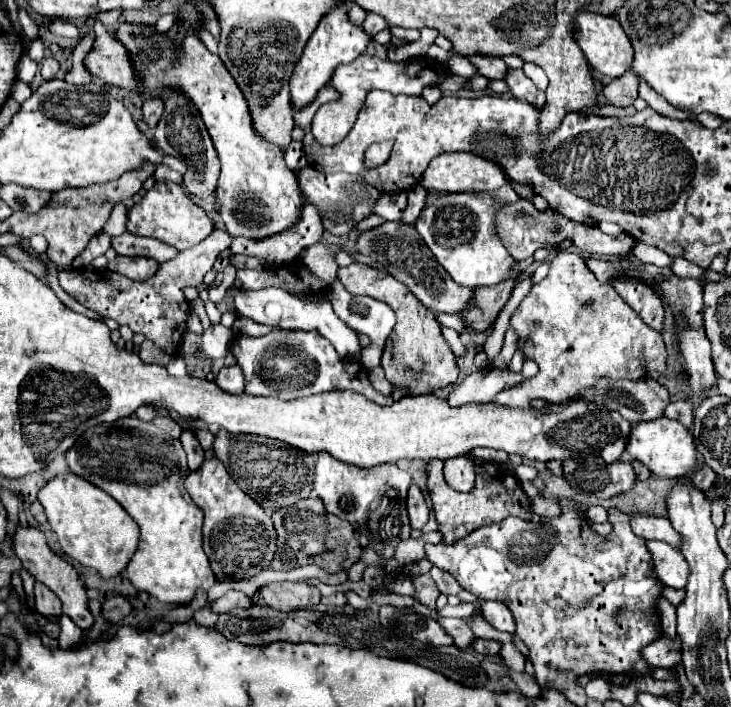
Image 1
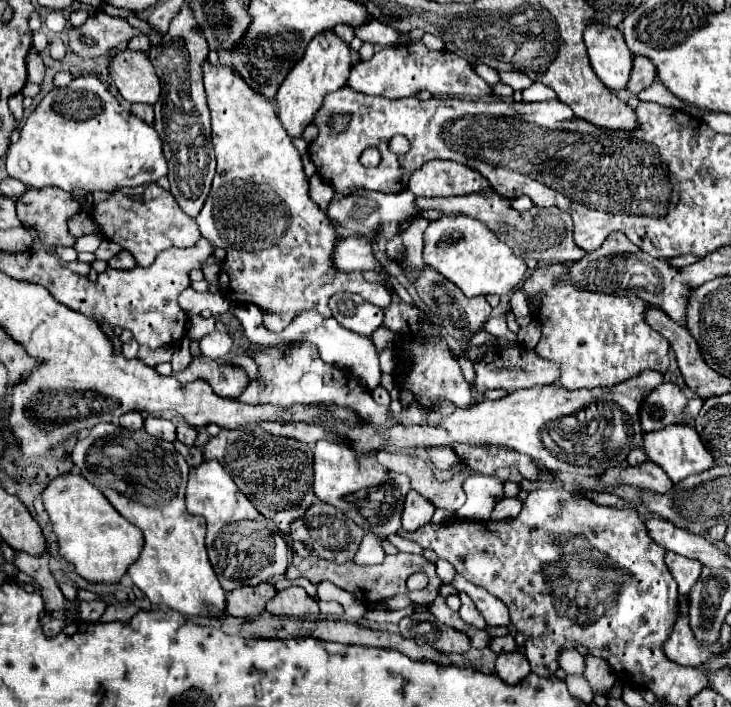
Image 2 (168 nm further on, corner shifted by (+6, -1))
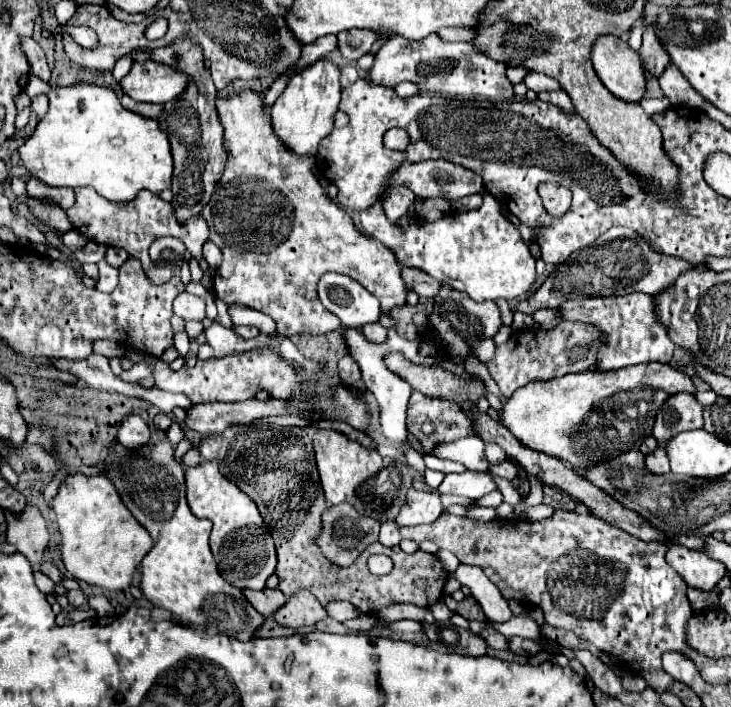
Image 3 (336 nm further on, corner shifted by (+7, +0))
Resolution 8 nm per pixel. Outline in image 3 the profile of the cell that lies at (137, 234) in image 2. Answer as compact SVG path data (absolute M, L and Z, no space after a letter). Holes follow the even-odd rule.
M77 187L75 205L67 209L67 217L73 223L75 231L79 231L81 235L85 235L87 239L95 243L125 249L131 257L139 259L145 269L153 265L153 261L149 259L149 245L159 237L165 237L165 235L179 237L187 245L189 255L197 261L201 261L201 247L209 239L209 227L201 215L181 225L177 223L177 217L173 215L171 203L165 203L159 195L149 195L149 191L141 191L141 195L133 199L133 203L113 203L97 195L93 187Z

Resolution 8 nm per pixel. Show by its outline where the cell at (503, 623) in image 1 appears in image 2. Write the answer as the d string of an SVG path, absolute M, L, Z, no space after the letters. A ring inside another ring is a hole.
M456 576L454 586L464 588L464 592L468 592L468 596L474 600L474 604L478 606L478 610L484 616L488 626L508 626L510 624L508 608L502 604L502 600L498 600L496 596L490 596L486 590L482 590L478 586L472 586L462 576Z

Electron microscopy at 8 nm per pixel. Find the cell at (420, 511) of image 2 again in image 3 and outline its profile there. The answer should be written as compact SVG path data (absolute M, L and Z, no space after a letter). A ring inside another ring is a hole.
M411 487L407 491L407 501L401 507L401 513L397 515L395 521L399 525L423 525L423 523L433 523L441 513L443 505L437 493L417 491Z

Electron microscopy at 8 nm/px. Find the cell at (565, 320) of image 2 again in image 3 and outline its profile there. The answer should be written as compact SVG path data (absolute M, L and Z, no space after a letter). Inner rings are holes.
M631 293L623 297L589 297L583 301L567 301L561 305L565 319L585 321L599 327L605 333L605 343L601 345L601 355L597 361L599 371L615 371L637 363L661 361L669 363L673 355L673 341L665 335L665 327L657 323L653 311L653 297L645 293Z

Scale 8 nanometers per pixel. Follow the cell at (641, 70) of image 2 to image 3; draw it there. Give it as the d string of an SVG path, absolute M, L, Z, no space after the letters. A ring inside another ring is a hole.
M653 23L643 33L643 45L639 49L639 55L643 59L643 67L647 71L651 71L655 77L659 77L665 71L665 67L669 65L669 53L661 45Z

